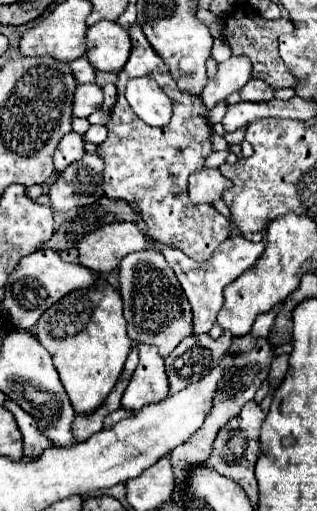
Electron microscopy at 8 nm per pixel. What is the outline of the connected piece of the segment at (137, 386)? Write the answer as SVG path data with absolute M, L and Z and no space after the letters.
M139 345L139 365L123 393L121 405L131 411L139 411L145 405L159 403L169 393L169 381L165 375L163 357L153 345Z

